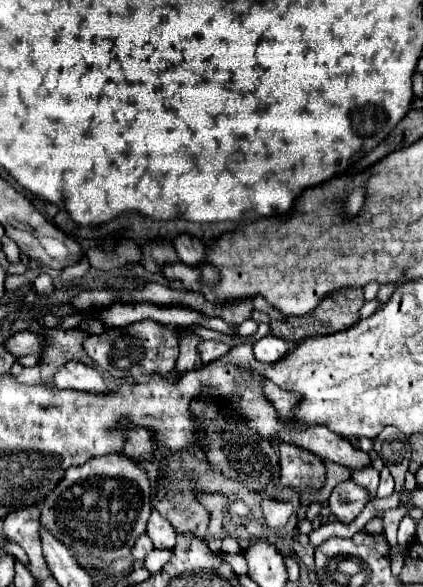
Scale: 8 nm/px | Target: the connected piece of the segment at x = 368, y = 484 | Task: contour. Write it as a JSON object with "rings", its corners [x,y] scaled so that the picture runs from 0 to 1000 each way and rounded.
{"rings":[[[865,794],[865,797],[832,801],[832,818],[846,821],[851,828],[870,831],[870,838],[875,838],[875,852],[889,848],[889,831],[894,831],[894,801],[889,801],[884,794]]]}

